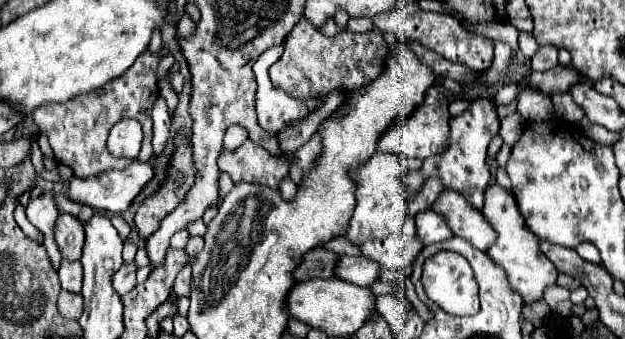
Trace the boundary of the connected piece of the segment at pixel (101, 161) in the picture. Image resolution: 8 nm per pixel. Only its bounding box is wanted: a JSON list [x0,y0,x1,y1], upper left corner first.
[33,45,169,177]

